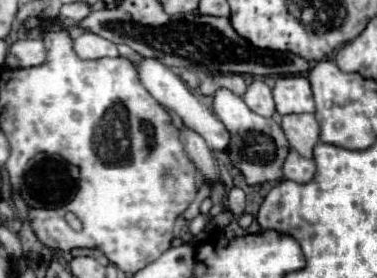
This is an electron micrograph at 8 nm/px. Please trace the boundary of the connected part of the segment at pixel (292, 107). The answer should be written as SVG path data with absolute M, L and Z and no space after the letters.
M278 77L272 89L276 111L280 115L288 113L312 113L314 101L310 83L306 77Z

